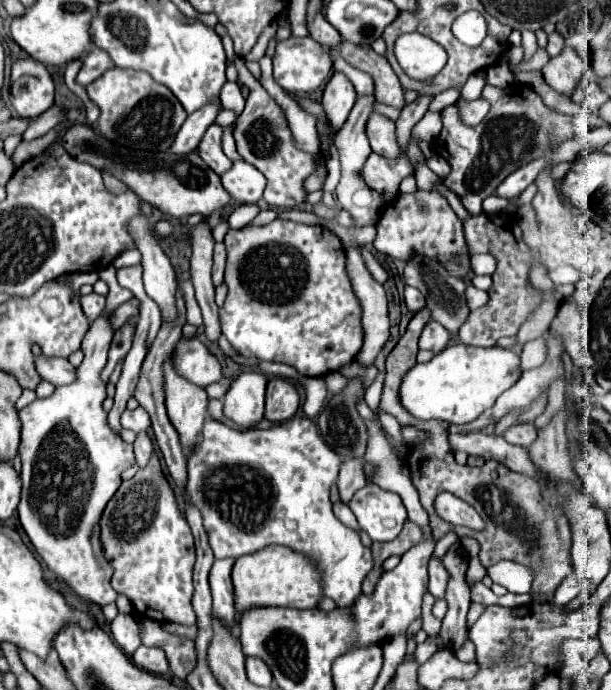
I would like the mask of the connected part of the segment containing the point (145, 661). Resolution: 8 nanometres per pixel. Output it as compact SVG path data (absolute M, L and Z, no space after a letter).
M139 646L133 654L133 660L137 666L141 666L153 674L167 674L169 672L169 662L167 662L167 656L161 648Z

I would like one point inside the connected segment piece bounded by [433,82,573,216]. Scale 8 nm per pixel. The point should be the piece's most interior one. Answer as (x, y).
(519, 128)

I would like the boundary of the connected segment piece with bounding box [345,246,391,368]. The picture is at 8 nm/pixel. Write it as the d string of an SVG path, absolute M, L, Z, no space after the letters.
M351 246L351 248L345 248L345 256L347 256L347 262L345 262L345 270L347 270L347 276L351 278L351 288L361 304L361 324L363 324L363 332L365 332L365 340L363 340L363 348L359 350L355 362L359 362L363 368L369 368L375 364L375 358L377 354L383 350L385 342L389 340L389 312L387 312L387 296L385 296L385 290L383 286L371 276L371 272L367 270L365 266L365 260L359 252L359 246Z

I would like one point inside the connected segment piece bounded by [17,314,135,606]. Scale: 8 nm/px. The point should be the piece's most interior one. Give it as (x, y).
(72, 461)

